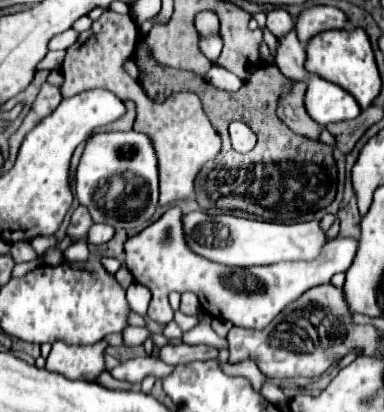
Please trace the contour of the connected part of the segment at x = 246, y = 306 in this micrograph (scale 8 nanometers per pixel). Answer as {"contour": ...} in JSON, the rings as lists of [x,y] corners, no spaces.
{"contour":[[[167,209],[155,223],[145,227],[141,233],[133,235],[125,243],[125,263],[137,283],[151,289],[153,299],[147,311],[147,317],[157,323],[169,323],[173,309],[169,305],[171,291],[191,291],[199,297],[201,307],[211,317],[221,317],[231,321],[237,327],[247,327],[259,331],[275,319],[291,301],[299,299],[307,289],[327,283],[335,273],[347,271],[357,255],[359,241],[355,237],[335,237],[323,245],[323,251],[313,261],[295,261],[295,263],[275,263],[265,267],[225,267],[211,263],[195,255],[185,239],[181,225],[181,209]]]}

